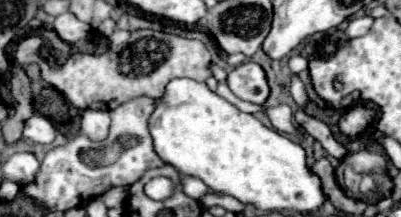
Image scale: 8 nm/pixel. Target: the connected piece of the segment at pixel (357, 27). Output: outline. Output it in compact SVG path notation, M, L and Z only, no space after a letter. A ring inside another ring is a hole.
M362 16L362 18L354 18L354 20L350 20L350 24L348 24L348 28L346 28L346 34L350 36L350 38L356 38L356 36L360 36L360 34L366 34L368 32L368 26L372 26L372 18L370 16Z

